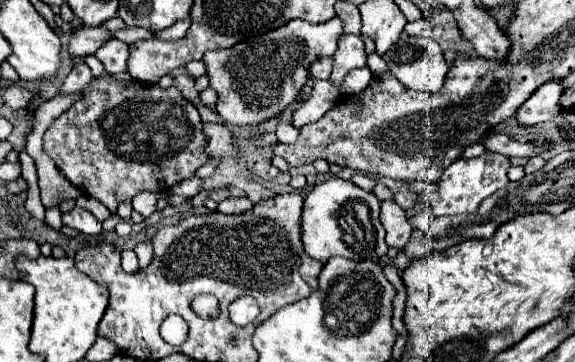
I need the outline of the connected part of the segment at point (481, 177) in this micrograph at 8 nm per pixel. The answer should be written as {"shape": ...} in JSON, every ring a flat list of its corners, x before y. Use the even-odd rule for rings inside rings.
{"shape":[[483,154,483,156,477,156,477,158,459,158,455,164,451,164,443,176,439,178,437,182,437,190,435,192,425,192,419,196,421,202,425,202,429,208,427,212,429,214,435,214,435,216,451,216,451,214,473,214,473,210,477,210,477,206,489,198,495,190,503,188,509,178,507,178,507,172,511,168,511,162,509,158,505,158,503,154]]}

